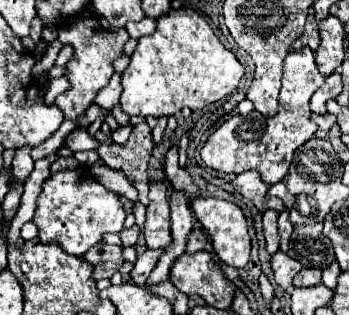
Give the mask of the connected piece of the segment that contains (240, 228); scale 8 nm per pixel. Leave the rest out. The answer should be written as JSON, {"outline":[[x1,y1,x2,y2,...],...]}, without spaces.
{"outline":[[194,198,190,202,190,210,196,216,196,220,202,224,206,234,210,236,212,248,220,258,220,262,224,262,226,266,244,268,250,260,250,236,248,236,248,224,242,210,236,204,218,198]]}

